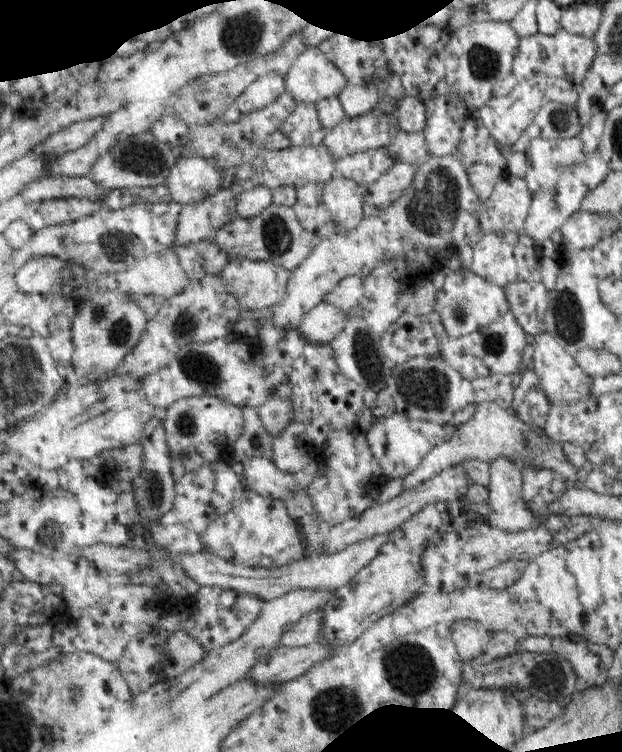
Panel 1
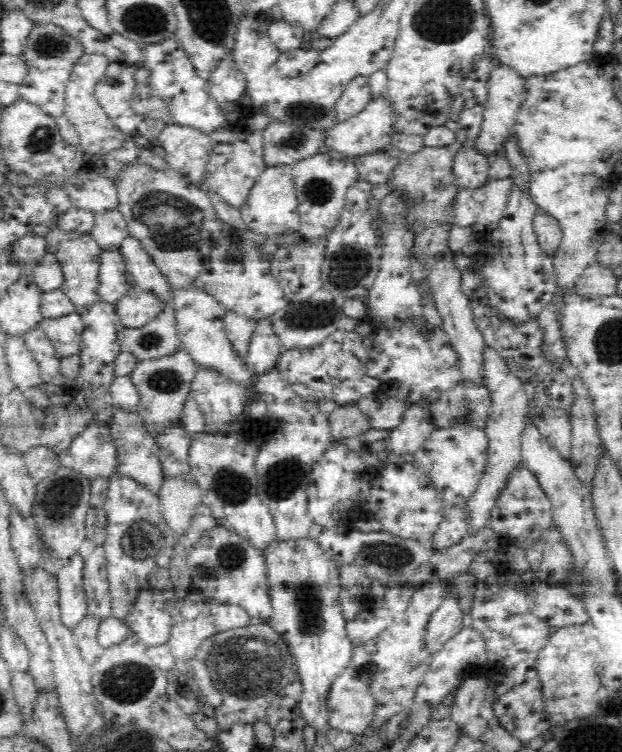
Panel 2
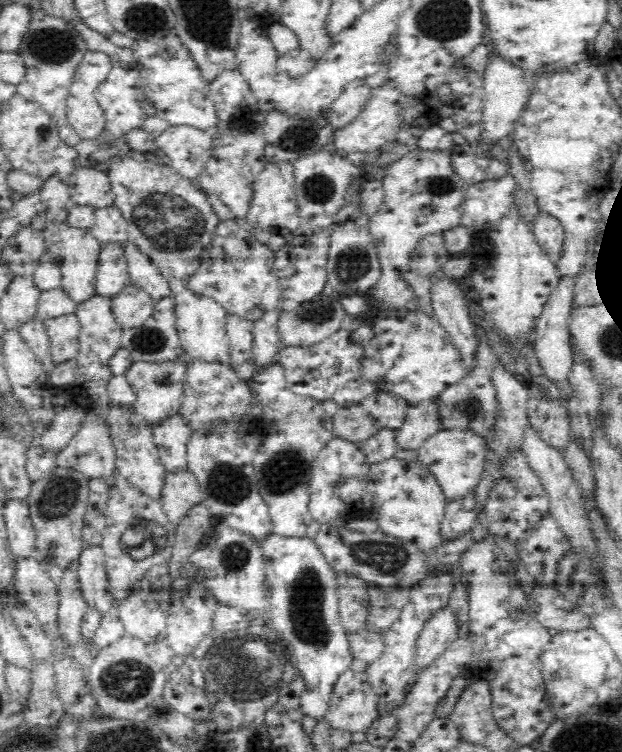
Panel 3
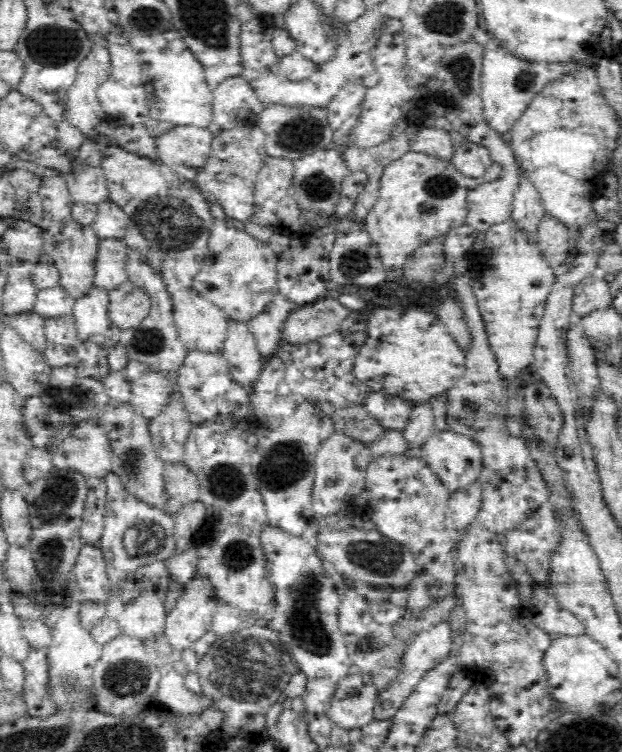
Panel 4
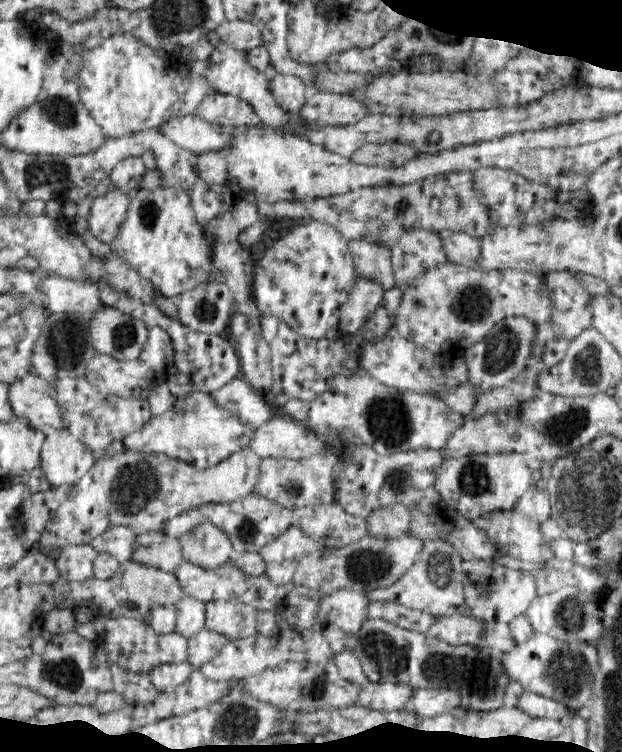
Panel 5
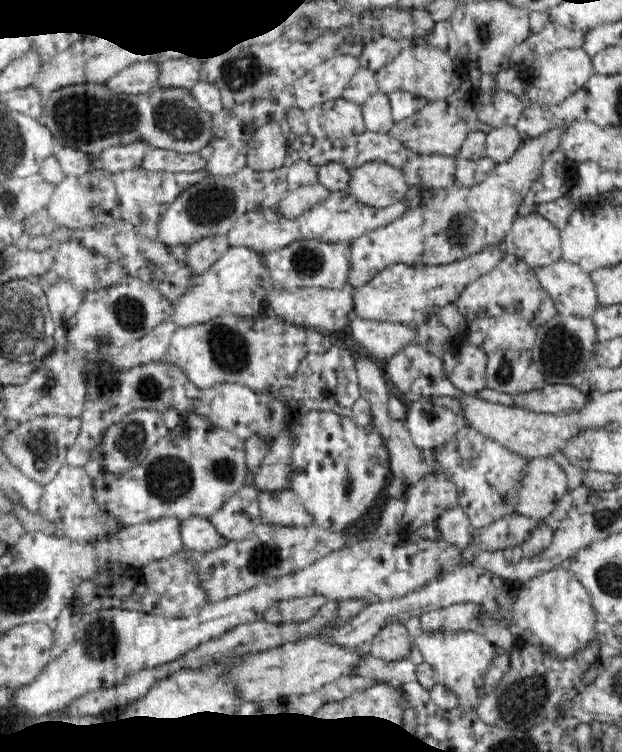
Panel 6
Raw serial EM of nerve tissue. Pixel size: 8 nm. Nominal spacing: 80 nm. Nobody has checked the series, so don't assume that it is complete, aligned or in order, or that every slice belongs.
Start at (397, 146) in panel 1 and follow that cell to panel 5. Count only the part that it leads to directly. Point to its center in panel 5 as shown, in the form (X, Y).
(121, 541)

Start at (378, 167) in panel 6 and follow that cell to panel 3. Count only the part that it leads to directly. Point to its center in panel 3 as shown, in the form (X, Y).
(133, 307)

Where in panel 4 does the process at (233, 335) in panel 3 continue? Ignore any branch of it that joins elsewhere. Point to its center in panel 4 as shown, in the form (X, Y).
(240, 350)

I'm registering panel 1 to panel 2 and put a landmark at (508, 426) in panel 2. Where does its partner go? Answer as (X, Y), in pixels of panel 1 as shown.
(303, 579)

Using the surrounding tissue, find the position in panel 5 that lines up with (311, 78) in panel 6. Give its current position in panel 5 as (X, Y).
(245, 667)

